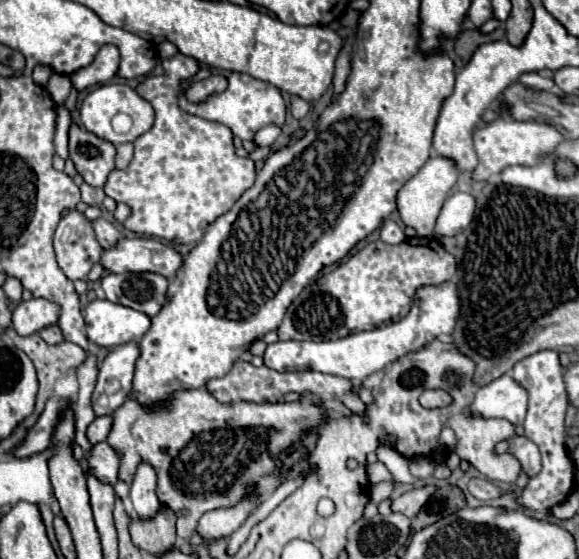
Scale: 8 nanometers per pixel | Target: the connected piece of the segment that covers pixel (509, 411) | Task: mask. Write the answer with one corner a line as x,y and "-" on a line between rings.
502,375
476,391
474,401
468,405
468,413
484,419
504,418
517,426
524,422
527,405
526,390
510,375

